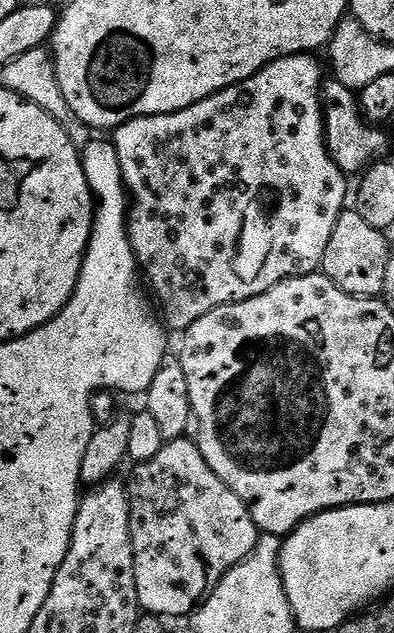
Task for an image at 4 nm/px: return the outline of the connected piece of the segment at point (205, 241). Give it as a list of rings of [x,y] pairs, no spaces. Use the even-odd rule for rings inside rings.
[[[311,53],[286,55],[283,59],[265,65],[265,69],[261,69],[253,77],[219,91],[216,95],[210,95],[205,101],[189,105],[189,109],[181,109],[168,115],[142,115],[114,128],[113,142],[117,149],[117,161],[121,165],[123,185],[129,192],[127,235],[131,238],[131,248],[135,260],[139,263],[142,278],[161,312],[162,322],[172,332],[187,331],[189,325],[197,321],[197,317],[205,317],[205,313],[221,305],[252,299],[273,289],[273,285],[277,285],[283,279],[292,279],[294,275],[314,275],[322,268],[325,249],[329,246],[329,237],[333,237],[333,228],[337,226],[341,213],[349,203],[349,187],[347,191],[349,179],[327,151],[323,100],[325,67],[324,64],[322,67],[315,58],[316,56]]]

